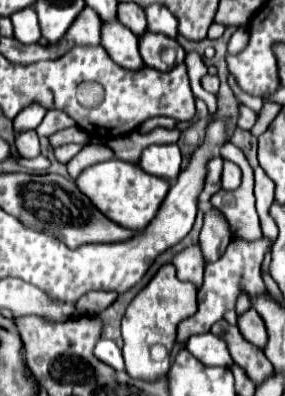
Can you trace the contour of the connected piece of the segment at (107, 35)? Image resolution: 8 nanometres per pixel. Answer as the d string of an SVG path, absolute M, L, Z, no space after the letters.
M113 20L113 24L103 24L101 46L123 68L139 70L143 66L137 36L133 36L133 32L129 32L129 28L125 28L119 20Z

